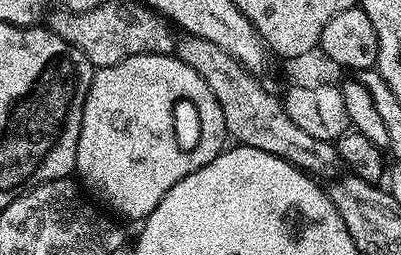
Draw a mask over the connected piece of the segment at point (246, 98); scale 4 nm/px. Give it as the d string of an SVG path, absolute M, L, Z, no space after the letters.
M185 35L182 38L182 41L180 38L176 42L176 56L183 63L187 63L187 67L196 71L205 86L211 87L211 95L223 111L226 134L236 144L246 145L259 153L270 153L282 161L289 161L294 167L314 178L317 176L333 179L338 176L342 163L334 142L315 139L307 135L307 131L302 131L296 123L291 123L282 98L272 97L257 82L260 80L254 74L248 73L234 57L227 55L223 47L215 47L215 43L202 37Z

